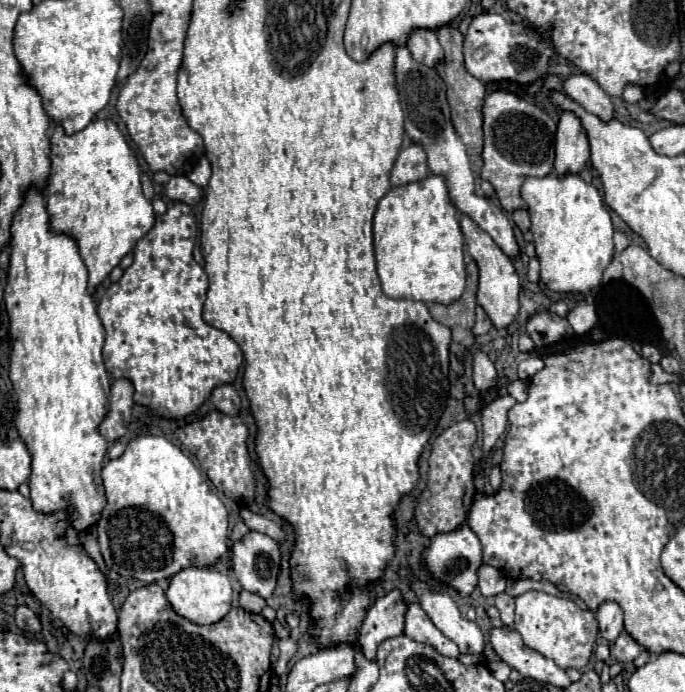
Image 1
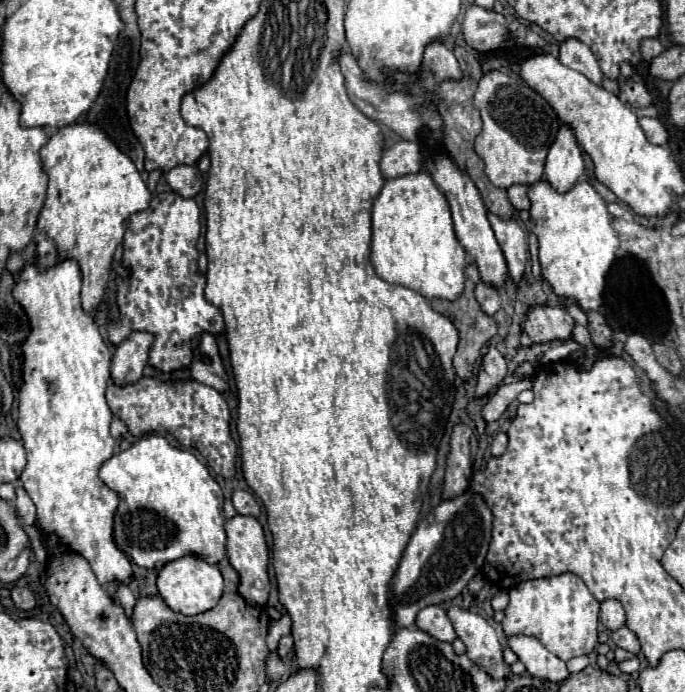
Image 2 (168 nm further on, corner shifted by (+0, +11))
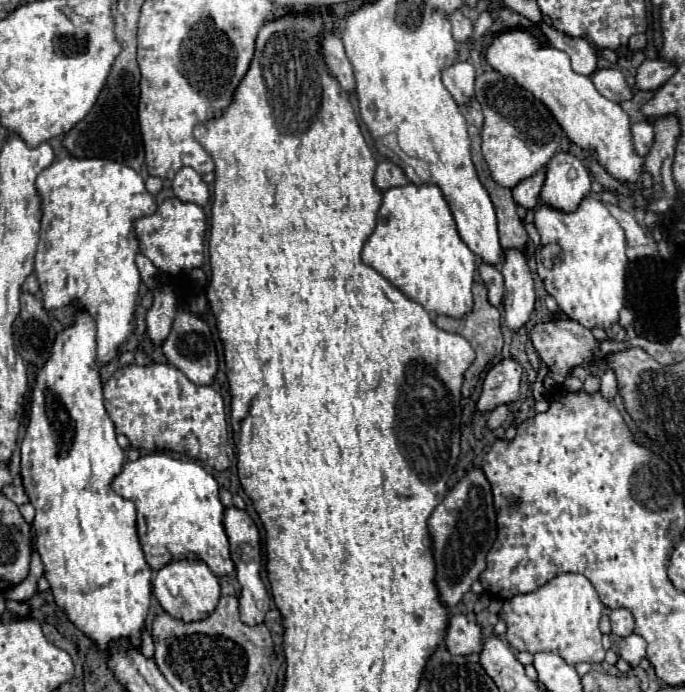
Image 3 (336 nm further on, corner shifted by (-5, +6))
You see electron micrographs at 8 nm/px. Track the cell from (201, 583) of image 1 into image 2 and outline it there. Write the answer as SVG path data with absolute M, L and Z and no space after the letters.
M187 555L175 561L169 561L157 575L157 589L161 599L177 613L183 615L199 615L203 611L209 611L217 605L217 601L223 595L223 577L217 565L207 563L201 557Z

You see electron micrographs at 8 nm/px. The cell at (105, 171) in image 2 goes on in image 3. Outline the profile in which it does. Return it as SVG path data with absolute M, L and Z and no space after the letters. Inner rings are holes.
M74 156L56 160L46 170L42 170L36 180L36 188L42 196L44 216L34 272L44 296L44 308L50 310L64 326L72 322L72 314L78 306L84 308L96 320L98 364L106 364L116 356L118 346L124 344L134 330L134 308L140 288L140 274L134 264L138 240L132 228L132 220L152 214L156 210L154 196L146 190L140 174L124 164L102 158ZM74 300L78 300L76 306L72 306Z

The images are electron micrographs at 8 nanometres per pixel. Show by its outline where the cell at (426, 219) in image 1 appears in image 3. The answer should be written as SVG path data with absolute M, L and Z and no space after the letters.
M406 184L384 192L376 230L364 244L362 260L428 312L452 318L470 312L476 256L458 236L452 212L436 184Z

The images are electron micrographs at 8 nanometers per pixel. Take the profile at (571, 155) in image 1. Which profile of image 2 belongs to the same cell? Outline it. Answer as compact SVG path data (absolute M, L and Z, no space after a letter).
M563 125L547 153L543 179L549 181L549 185L553 185L553 189L559 193L565 193L565 189L571 189L579 181L583 171L583 153L575 141L573 131Z

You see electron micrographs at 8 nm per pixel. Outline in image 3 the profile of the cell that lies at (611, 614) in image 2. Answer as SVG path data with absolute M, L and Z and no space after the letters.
M618 608L610 612L612 632L618 636L630 636L634 632L634 616L626 608Z

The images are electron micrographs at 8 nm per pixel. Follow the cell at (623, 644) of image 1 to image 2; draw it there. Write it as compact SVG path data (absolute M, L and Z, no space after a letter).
M621 627L617 631L613 631L611 635L611 643L615 647L621 647L621 649L627 649L631 653L639 653L639 639L633 631L629 631L627 627Z

